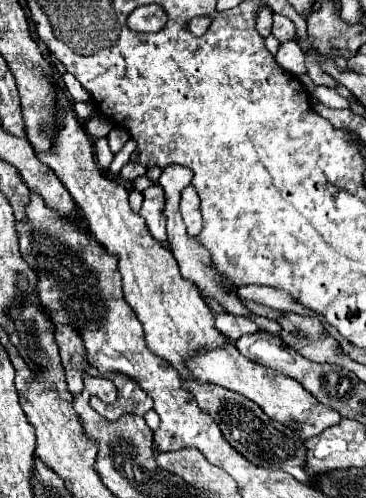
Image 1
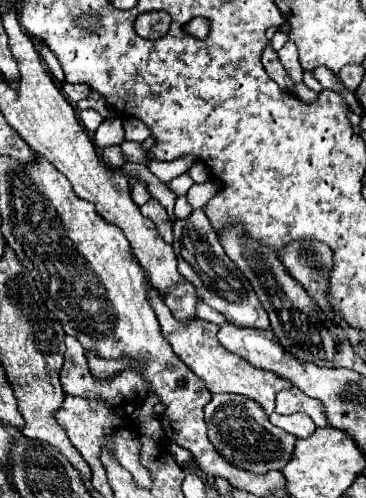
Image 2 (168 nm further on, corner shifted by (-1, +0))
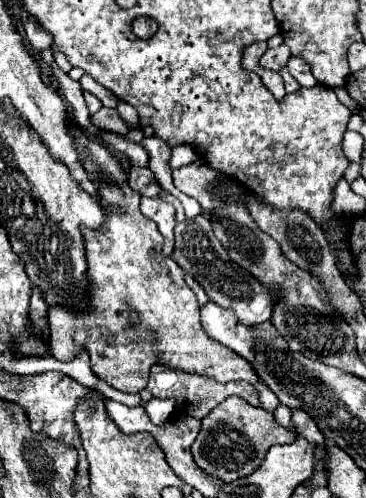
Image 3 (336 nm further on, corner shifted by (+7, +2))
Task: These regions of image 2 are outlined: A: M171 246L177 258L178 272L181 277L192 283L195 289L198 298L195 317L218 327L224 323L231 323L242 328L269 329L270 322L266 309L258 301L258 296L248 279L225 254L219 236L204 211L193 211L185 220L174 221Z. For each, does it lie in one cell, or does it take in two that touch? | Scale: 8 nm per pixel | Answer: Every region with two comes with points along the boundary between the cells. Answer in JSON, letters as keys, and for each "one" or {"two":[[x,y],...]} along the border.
{"A":{"two":[[198,301],[206,302],[212,308],[217,309],[227,322]]}}

